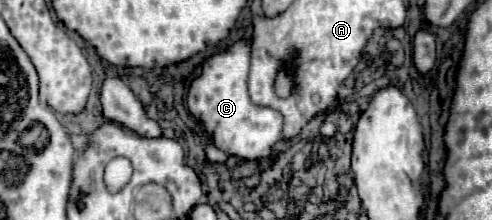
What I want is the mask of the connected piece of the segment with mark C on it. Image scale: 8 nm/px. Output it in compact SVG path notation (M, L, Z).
M238 40L226 52L210 56L202 64L202 74L190 82L188 88L188 110L204 124L206 132L212 134L212 144L240 160L262 160L270 158L274 144L282 138L284 118L280 112L262 108L250 102L246 92L250 68L250 40Z

